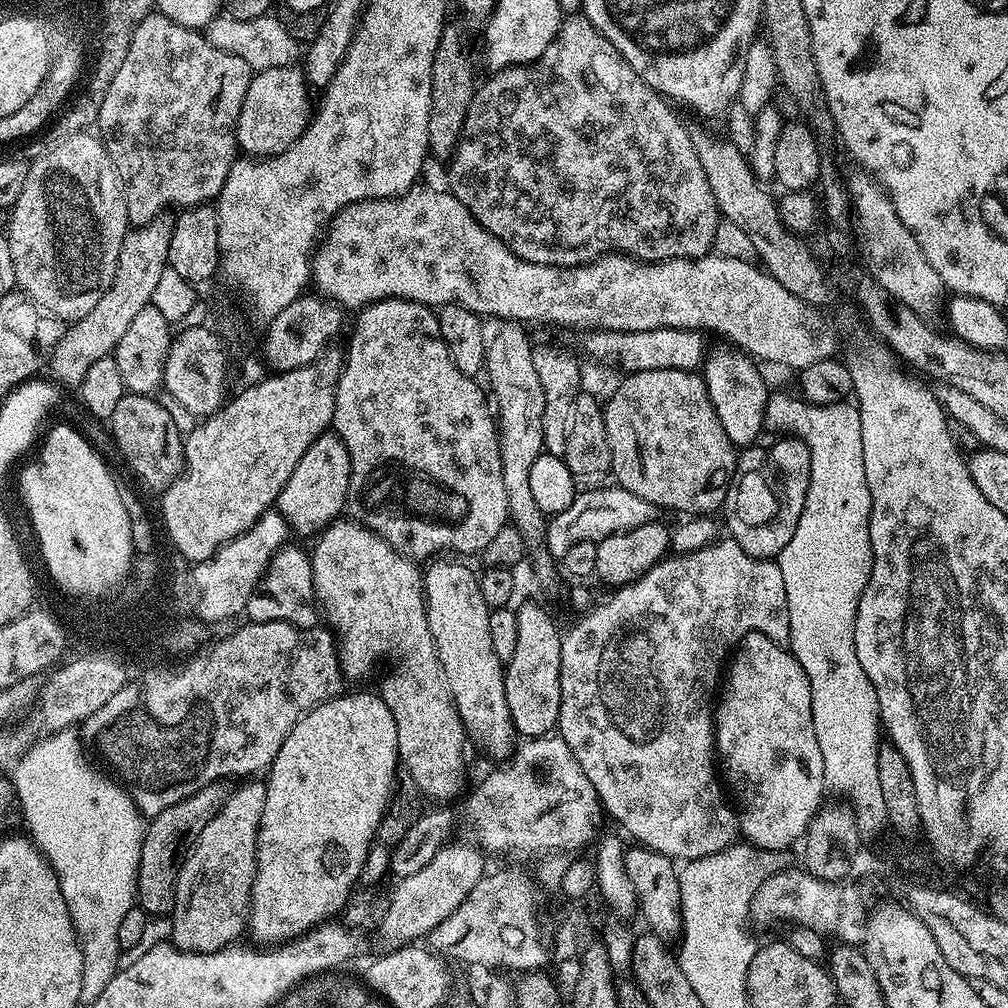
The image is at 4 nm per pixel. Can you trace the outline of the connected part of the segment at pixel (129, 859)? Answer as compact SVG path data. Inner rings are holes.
M65 730L37 739L16 761L10 779L16 790L22 820L28 823L27 831L36 847L52 863L52 869L62 886L62 894L66 898L66 906L70 910L70 918L74 922L74 930L84 955L80 998L85 1005L91 1006L94 998L99 998L102 990L110 986L110 978L114 978L122 964L118 929L126 910L133 908L138 900L136 879L140 873L146 820L132 797L115 779L107 775L99 776L88 765L88 760L84 757L85 745L81 737L74 733L75 731Z

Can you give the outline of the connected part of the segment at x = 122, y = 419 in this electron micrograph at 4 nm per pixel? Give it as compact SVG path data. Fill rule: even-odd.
M125 394L114 409L110 425L115 447L124 445L123 451L128 453L140 472L144 473L145 480L164 488L176 481L176 477L184 469L184 436L174 424L174 419L160 405L159 399Z

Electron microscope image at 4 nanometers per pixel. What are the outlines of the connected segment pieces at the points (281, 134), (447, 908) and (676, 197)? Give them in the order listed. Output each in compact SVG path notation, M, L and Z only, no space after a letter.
M299 67L271 68L256 72L246 90L236 123L236 143L241 153L252 158L267 158L287 152L292 143L308 129L314 116L314 100L308 97L310 85Z
M452 840L439 849L427 866L411 876L399 879L395 883L396 888L390 892L389 913L376 929L381 949L392 951L407 947L419 941L416 940L418 938L427 937L434 926L461 905L470 890L486 874L484 860L486 861L483 851L475 843Z
M572 14L561 24L560 30L554 42L550 42L550 46L546 48L546 54L542 54L542 58L536 60L533 64L519 64L513 68L501 68L492 74L485 84L481 83L477 87L476 92L472 96L472 101L468 107L466 114L466 122L464 123L464 133L460 136L460 142L456 146L456 151L450 161L452 169L448 172L448 180L452 195L458 198L458 202L462 202L462 206L466 206L466 210L470 210L470 214L474 214L474 218L486 230L490 230L490 234L494 234L502 243L510 249L519 258L526 262L534 262L535 264L545 264L546 266L554 266L555 268L578 268L585 264L592 263L593 260L600 259L601 256L609 254L623 254L645 262L659 262L661 260L695 260L697 257L709 255L710 249L715 242L715 228L722 217L714 202L714 194L710 190L710 182L706 178L706 174L702 170L702 162L698 162L698 154L696 153L697 141L692 140L690 133L684 129L682 121L676 117L676 112L672 108L665 97L654 91L650 86L646 86L642 82L642 78L638 78L638 74L634 74L634 70L630 70L630 66L622 58L622 54L618 50L614 50L614 46L610 46L610 42L606 38L602 38L602 34L596 27L591 24L583 14Z

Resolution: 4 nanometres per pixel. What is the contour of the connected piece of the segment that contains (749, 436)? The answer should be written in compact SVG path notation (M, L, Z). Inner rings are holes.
M723 346L707 353L702 375L708 387L710 402L725 430L726 438L735 446L752 446L757 443L760 431L765 431L764 412L768 409L770 388L760 377L757 361L748 353L732 346Z

